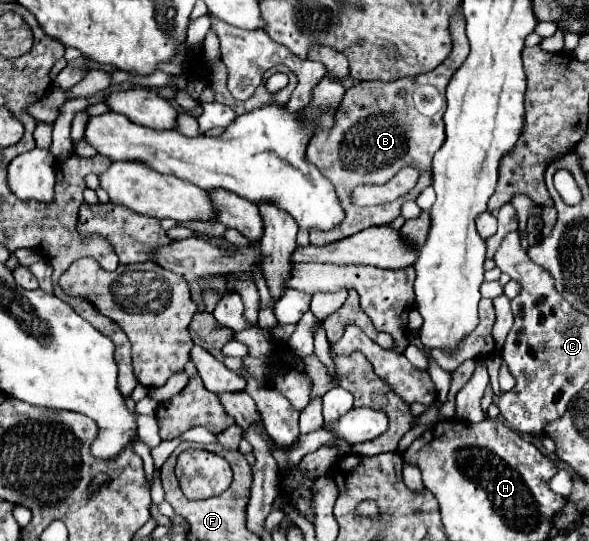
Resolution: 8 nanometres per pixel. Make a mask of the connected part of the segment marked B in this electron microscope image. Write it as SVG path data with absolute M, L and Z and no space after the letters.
M464 18L452 20L452 38L454 48L450 56L432 72L420 74L414 78L400 78L394 82L358 82L352 88L346 90L346 98L342 102L342 108L334 116L334 126L328 130L318 132L310 144L308 144L308 160L320 168L320 172L332 180L338 198L346 210L346 220L334 228L332 232L310 232L310 242L314 246L326 246L332 242L338 242L340 238L348 238L360 230L366 230L370 226L382 226L392 224L400 216L402 204L386 204L386 206L372 206L372 208L360 208L352 206L350 194L352 188L360 184L384 184L392 180L404 166L414 166L420 170L420 188L428 188L432 184L432 158L436 150L444 144L444 120L438 112L432 118L422 116L412 102L412 94L420 84L436 84L440 88L440 94L444 94L448 86L448 78L462 66L464 58L468 56L468 38L464 34Z

